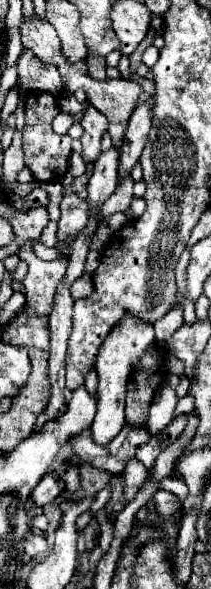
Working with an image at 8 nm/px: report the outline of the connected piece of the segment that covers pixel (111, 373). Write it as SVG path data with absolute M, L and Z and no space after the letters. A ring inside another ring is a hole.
M125 314L117 328L111 330L111 334L105 338L105 342L99 348L97 354L97 374L99 374L99 392L97 392L97 414L91 426L91 434L93 440L97 444L107 444L111 442L119 430L125 424L125 392L127 392L127 380L137 364L137 360L147 352L147 348L155 342L155 332L153 332L153 324L149 324L147 320L141 320L139 316L133 314Z

